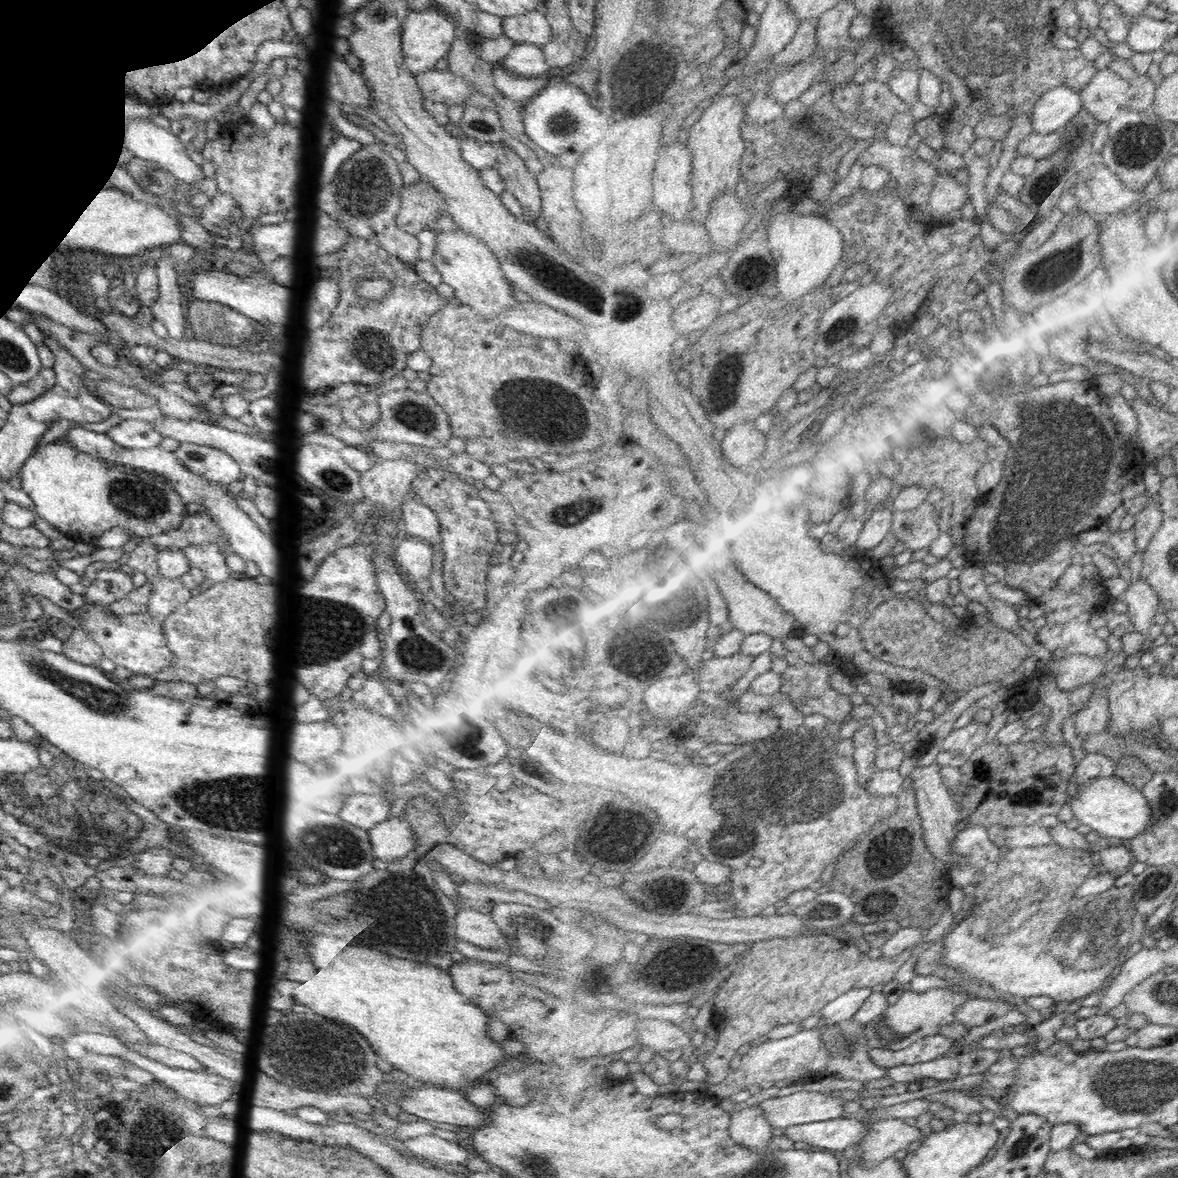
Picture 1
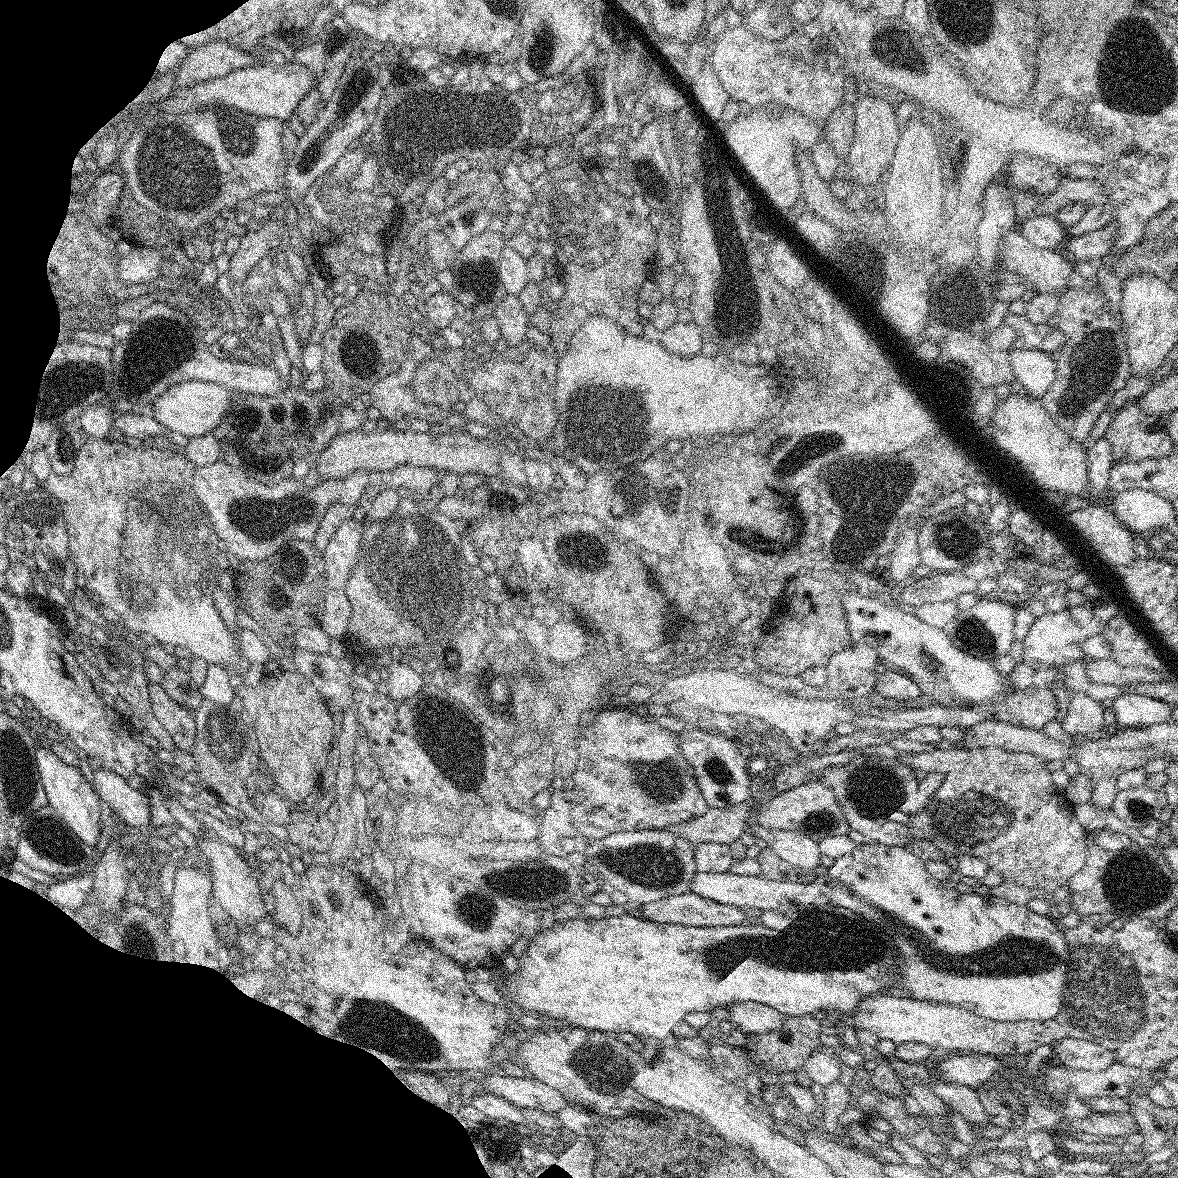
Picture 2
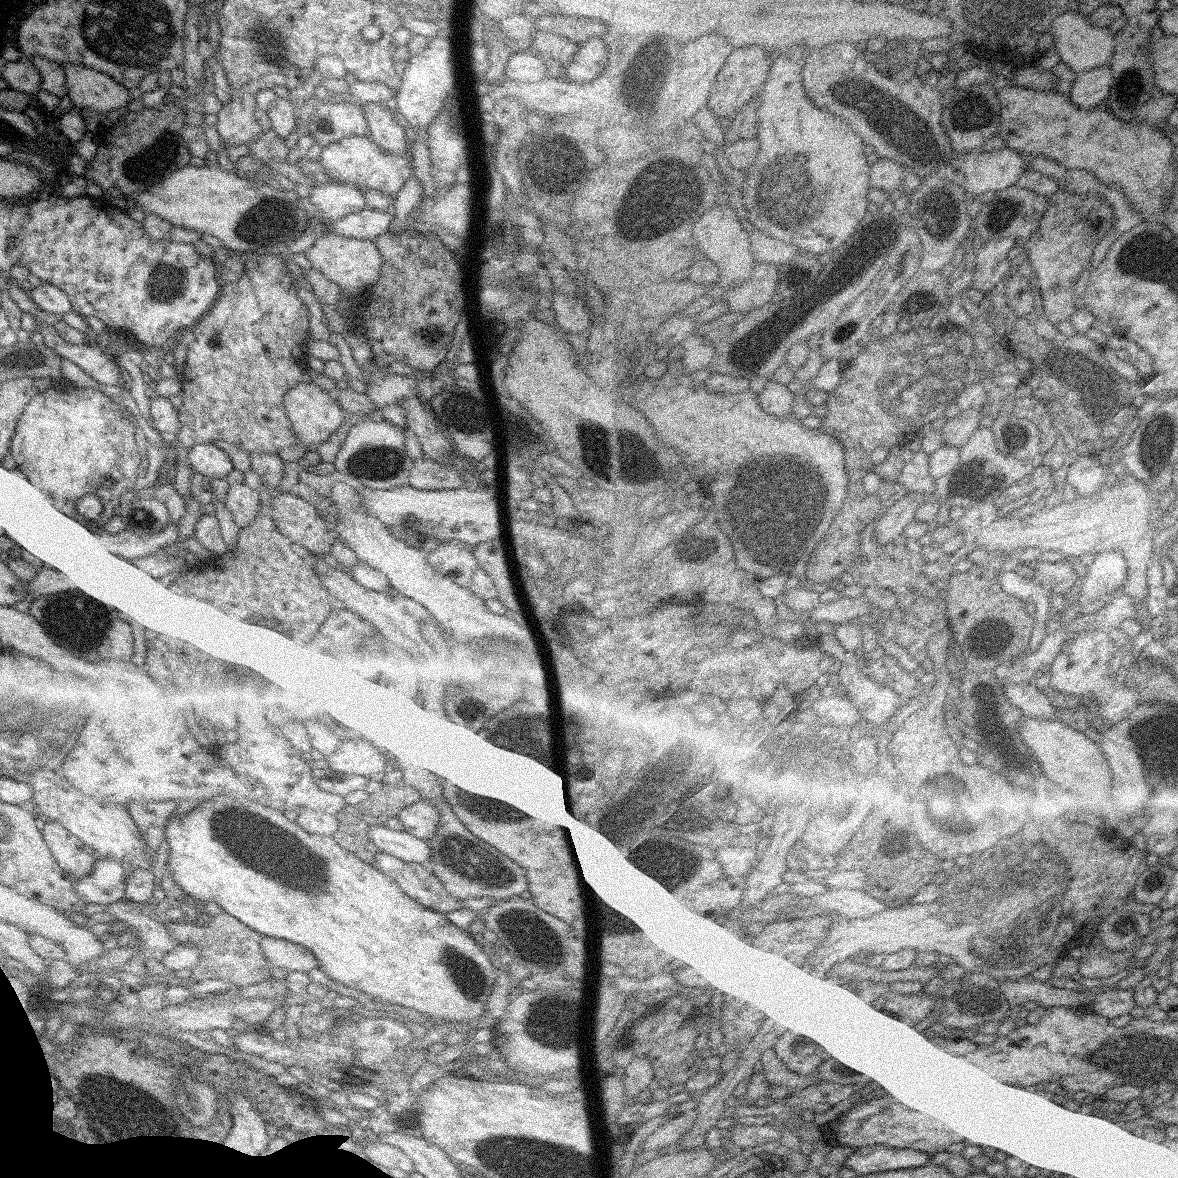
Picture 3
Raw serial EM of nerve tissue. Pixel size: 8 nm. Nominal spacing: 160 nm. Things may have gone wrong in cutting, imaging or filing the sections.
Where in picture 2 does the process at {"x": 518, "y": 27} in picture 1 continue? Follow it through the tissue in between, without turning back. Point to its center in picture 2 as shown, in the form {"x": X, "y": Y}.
{"x": 1088, "y": 193}

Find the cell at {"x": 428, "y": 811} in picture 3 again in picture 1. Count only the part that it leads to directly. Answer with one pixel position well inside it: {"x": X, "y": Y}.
{"x": 361, "y": 810}

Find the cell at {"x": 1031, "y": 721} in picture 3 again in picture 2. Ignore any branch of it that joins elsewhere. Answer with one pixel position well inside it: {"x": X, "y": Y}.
{"x": 194, "y": 408}

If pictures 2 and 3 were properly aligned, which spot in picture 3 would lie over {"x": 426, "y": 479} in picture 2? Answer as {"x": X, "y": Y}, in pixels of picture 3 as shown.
{"x": 855, "y": 695}

